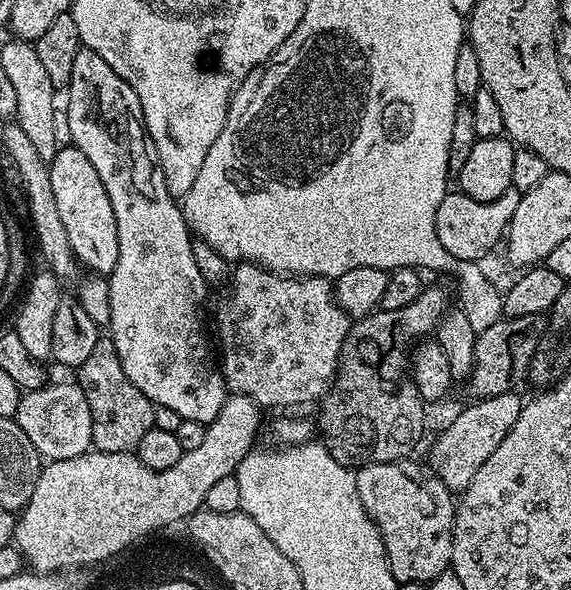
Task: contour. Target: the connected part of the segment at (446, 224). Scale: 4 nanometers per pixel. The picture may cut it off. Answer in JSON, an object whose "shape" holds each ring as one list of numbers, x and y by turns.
{"shape":[[509,186,503,195,487,203,487,206,478,206,477,202,462,191,449,191,436,212,436,236,442,250,451,253,456,259,481,261,497,243,501,243,521,195,522,192,516,187]]}

